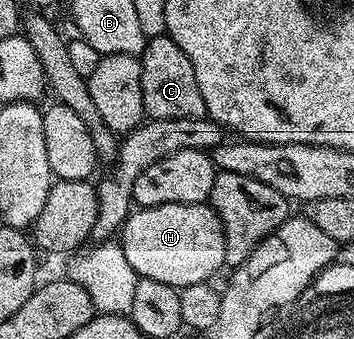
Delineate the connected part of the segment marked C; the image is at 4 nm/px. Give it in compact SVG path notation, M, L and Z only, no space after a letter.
M166 34L151 37L140 53L142 66L142 102L145 117L161 120L162 118L198 118L205 115L202 102L202 90L198 90L198 78L194 78L194 66L190 66L190 58L182 54L182 50Z

